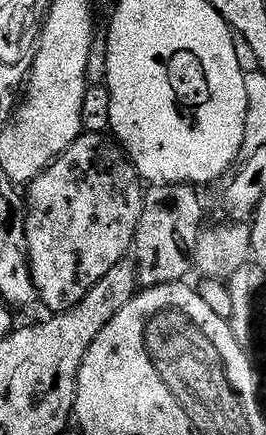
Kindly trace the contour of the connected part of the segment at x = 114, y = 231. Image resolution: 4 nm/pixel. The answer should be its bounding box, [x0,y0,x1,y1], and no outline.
[25,133,145,313]

